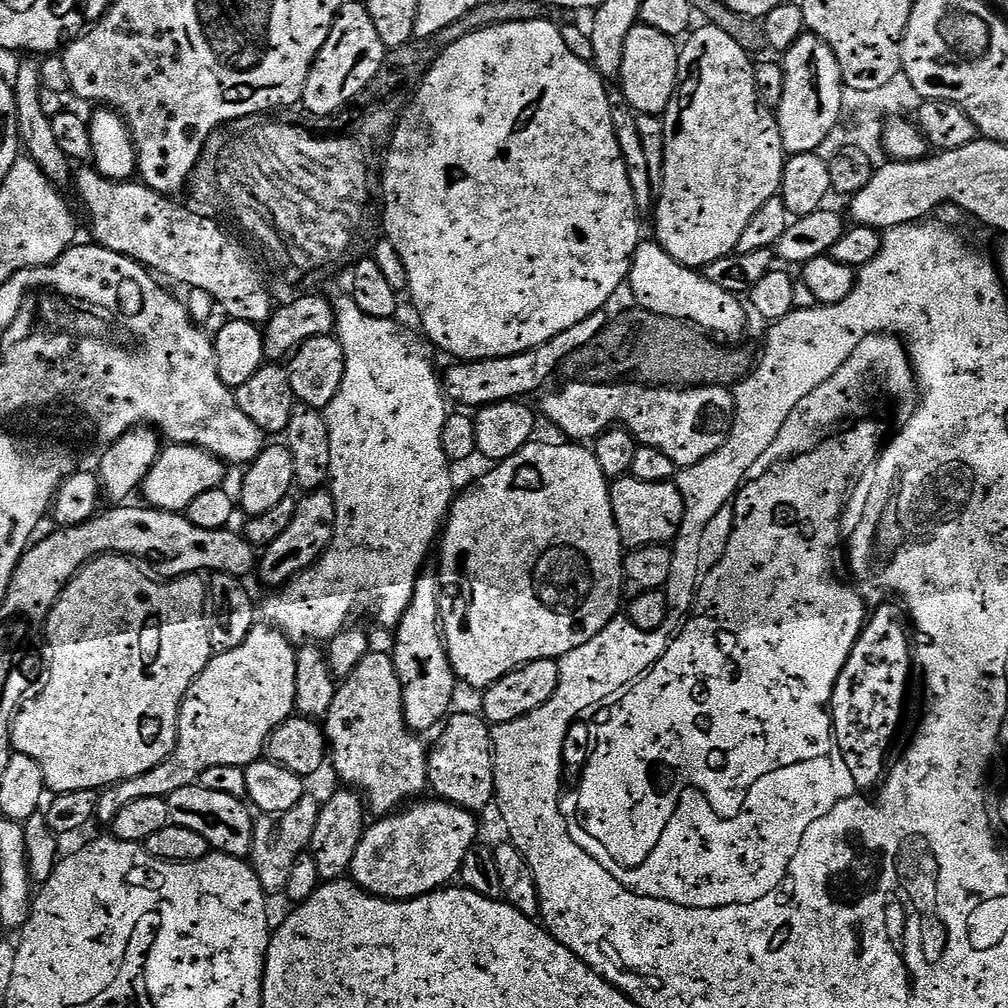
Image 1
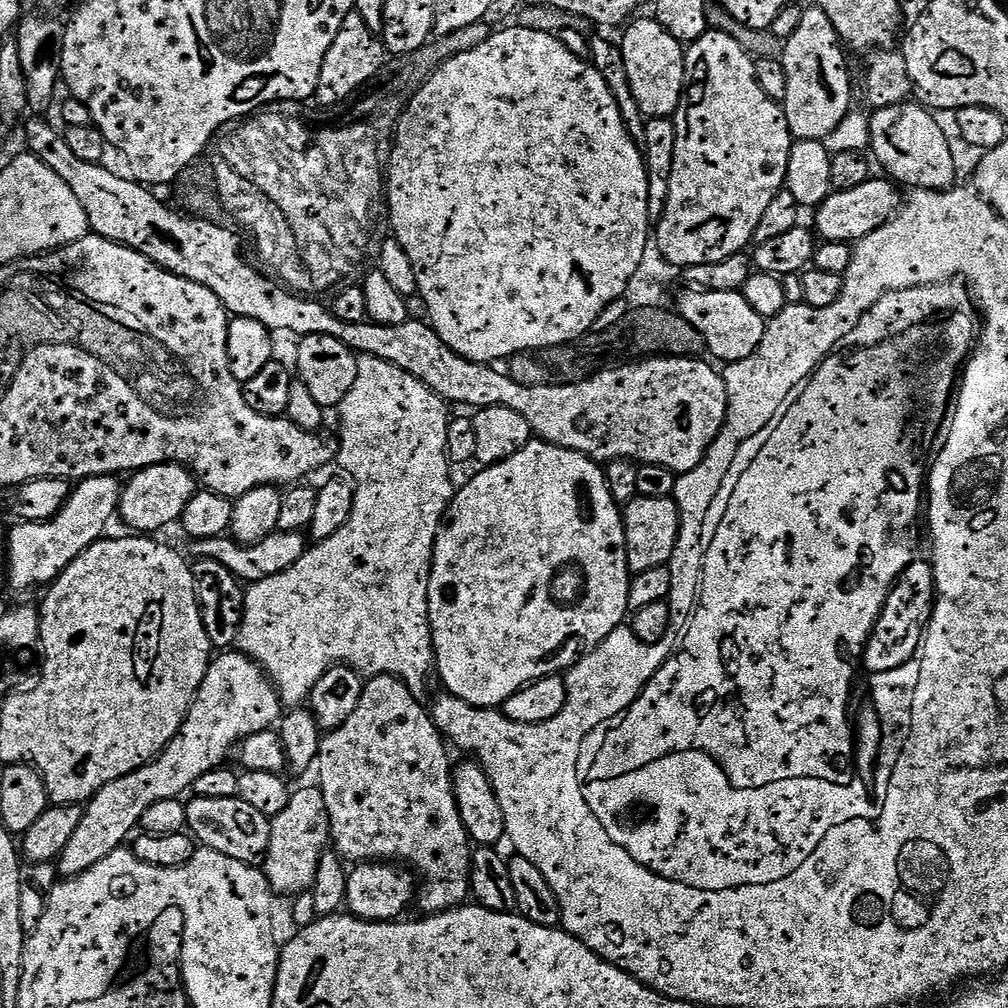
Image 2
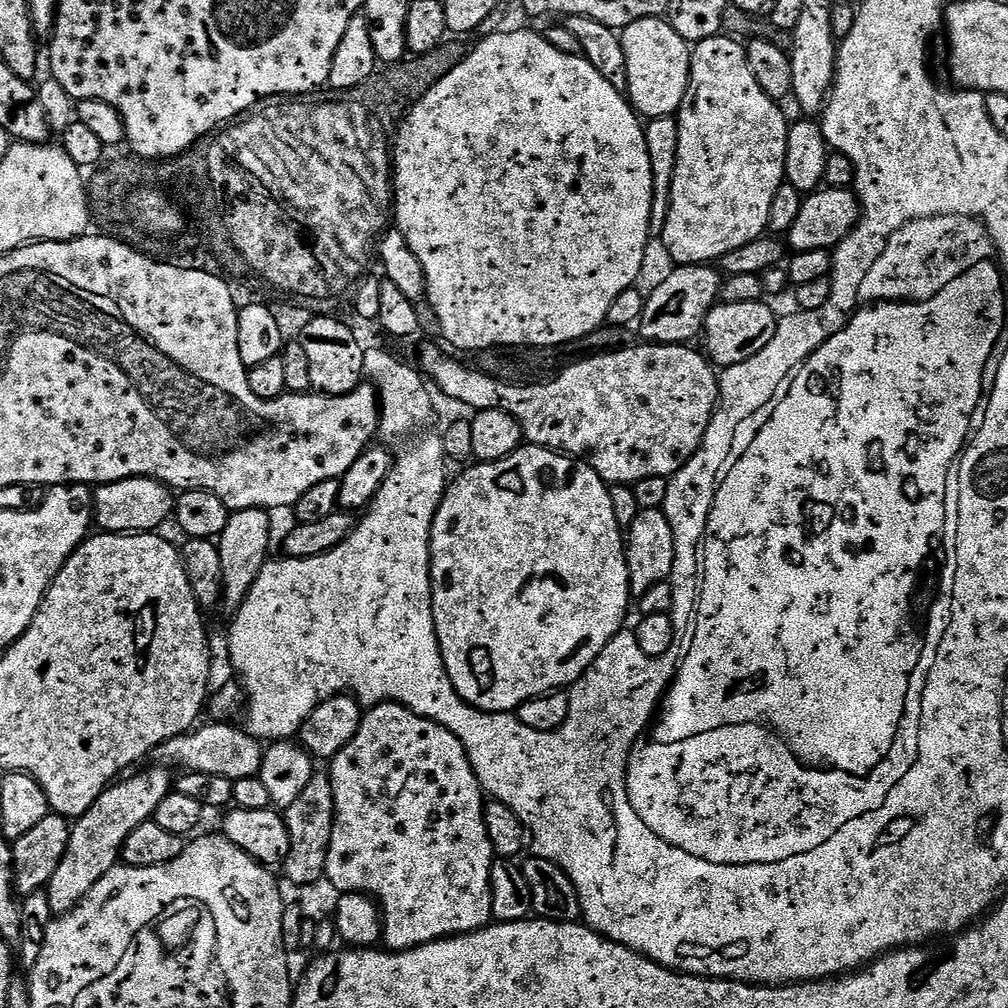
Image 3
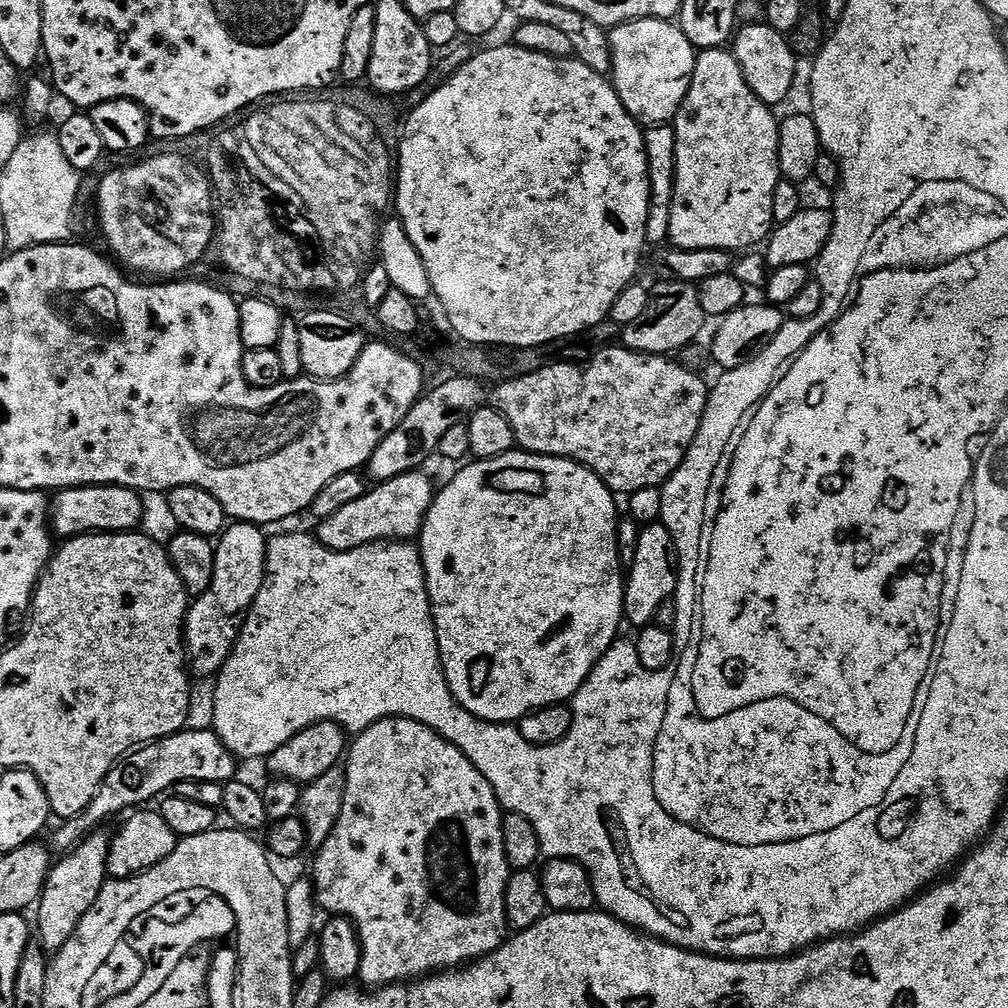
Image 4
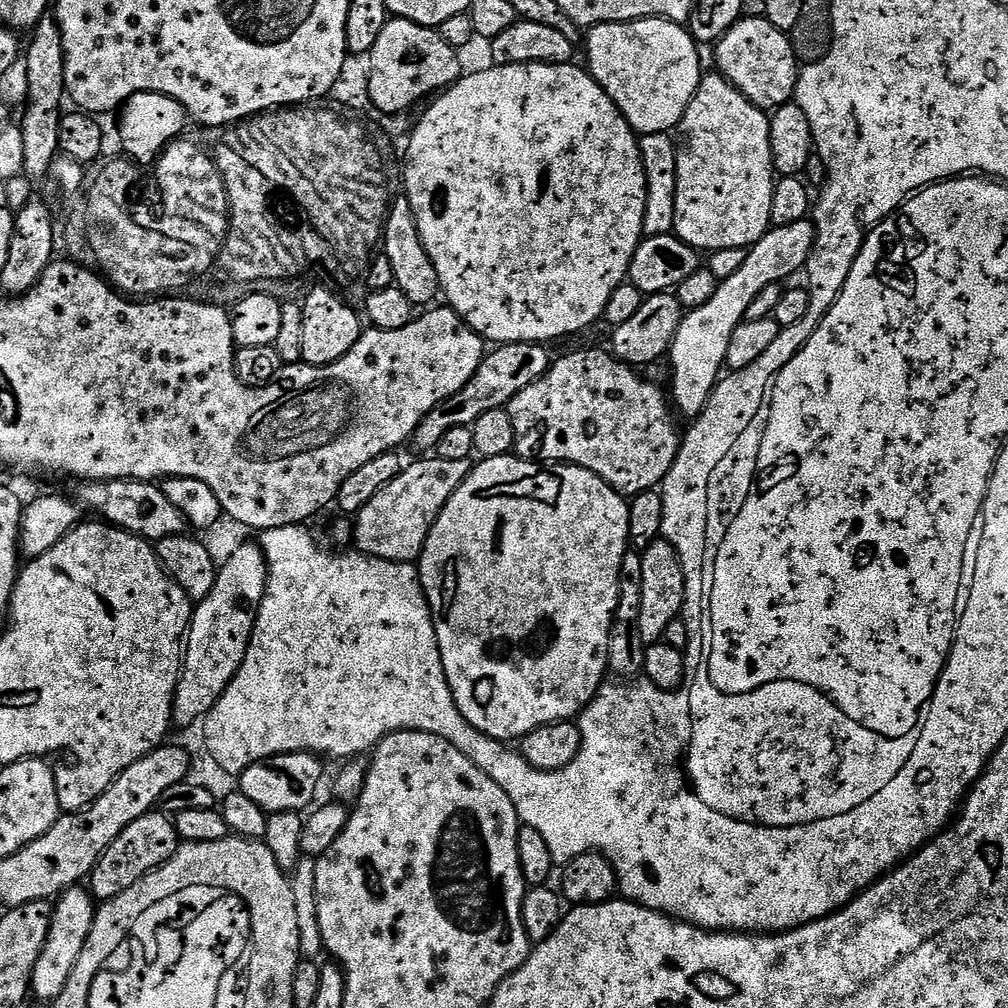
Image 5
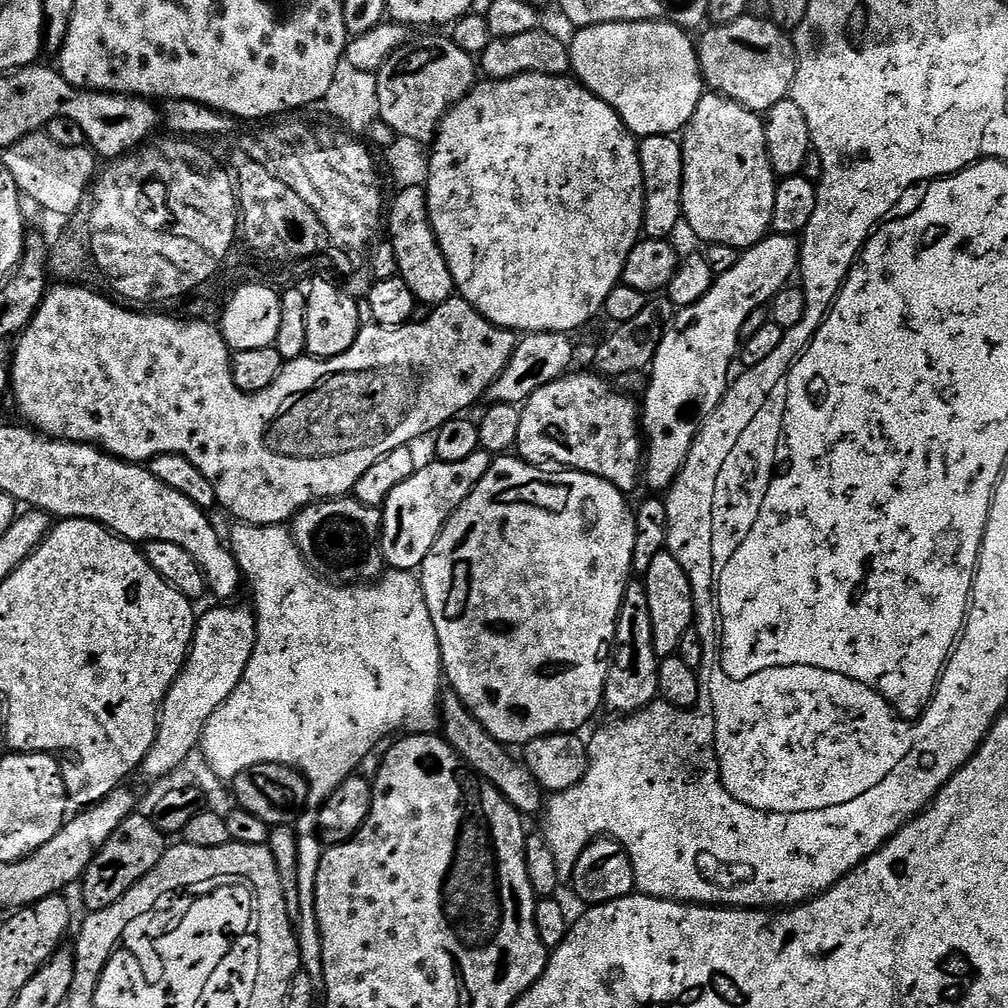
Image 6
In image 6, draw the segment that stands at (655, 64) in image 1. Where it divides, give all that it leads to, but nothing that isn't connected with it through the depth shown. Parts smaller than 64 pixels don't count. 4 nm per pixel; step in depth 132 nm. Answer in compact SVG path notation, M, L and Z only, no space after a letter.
M637 20L630 24L595 24L579 29L575 35L570 40L571 71L575 79L602 98L602 102L609 104L633 136L643 138L683 133L706 92L704 78L700 74L698 48L685 29L671 22Z

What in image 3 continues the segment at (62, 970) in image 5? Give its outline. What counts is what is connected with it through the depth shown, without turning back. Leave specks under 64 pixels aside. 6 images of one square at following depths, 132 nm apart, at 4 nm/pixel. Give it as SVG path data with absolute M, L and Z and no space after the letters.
M159 767L140 772L137 776L117 779L104 789L94 806L90 806L90 810L86 810L86 814L72 824L66 854L62 854L62 862L58 862L58 870L54 870L54 878L50 878L46 889L48 905L54 914L63 914L79 906L80 900L94 890L98 878L116 867L126 838L130 838L130 834L138 830L142 822L155 817L158 802L162 802L162 798L166 798L174 788L174 776L168 773L171 771L167 767Z

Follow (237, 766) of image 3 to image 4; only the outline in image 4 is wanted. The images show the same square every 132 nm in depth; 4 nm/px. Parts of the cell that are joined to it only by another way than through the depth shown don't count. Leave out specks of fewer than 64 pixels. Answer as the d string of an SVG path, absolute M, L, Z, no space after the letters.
M196 728L193 732L181 730L173 736L164 736L161 740L153 740L151 744L145 744L129 752L123 760L112 767L110 774L106 774L90 806L86 806L84 812L79 812L74 818L59 825L61 828L53 834L52 840L50 839L51 847L60 848L59 850L75 848L89 832L104 826L111 816L139 809L147 805L144 804L147 800L155 801L169 790L175 789L177 784L187 780L225 785L228 781L237 779L238 757L217 738L215 731L205 728Z

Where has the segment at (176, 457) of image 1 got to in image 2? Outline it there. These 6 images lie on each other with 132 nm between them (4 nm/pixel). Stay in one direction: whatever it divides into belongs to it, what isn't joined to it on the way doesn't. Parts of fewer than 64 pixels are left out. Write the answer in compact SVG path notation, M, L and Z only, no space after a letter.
M155 464L131 473L129 484L123 485L120 494L119 519L129 524L136 534L156 534L167 524L175 525L186 510L186 502L198 491L198 480L183 464Z

